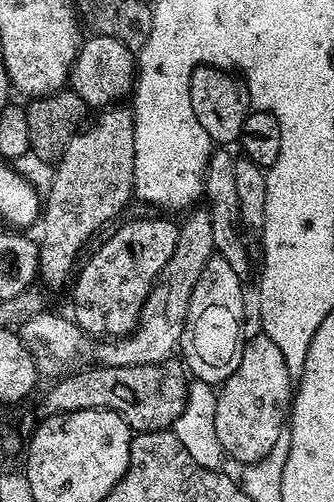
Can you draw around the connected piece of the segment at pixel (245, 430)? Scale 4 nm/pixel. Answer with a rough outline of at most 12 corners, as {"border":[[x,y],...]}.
{"border":[[264,335],[217,390],[225,456],[266,460],[295,382]]}

